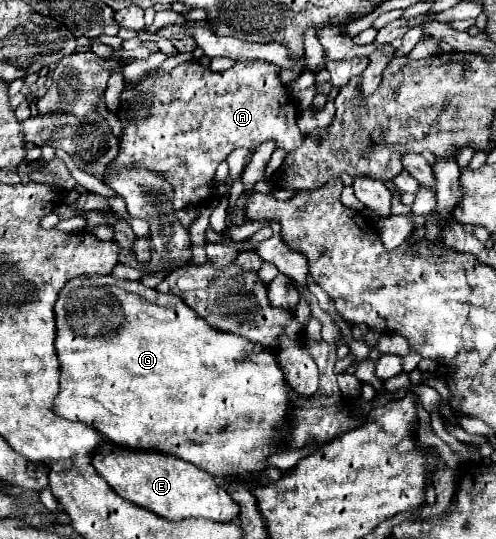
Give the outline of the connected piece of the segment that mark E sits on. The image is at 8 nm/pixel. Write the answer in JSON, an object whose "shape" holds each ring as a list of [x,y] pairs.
{"shape":[[[103,439],[94,455],[96,471],[108,481],[108,485],[126,501],[136,503],[168,521],[182,521],[188,517],[204,517],[210,521],[228,523],[240,513],[240,507],[232,501],[228,491],[212,479],[200,467],[174,455],[160,455],[154,451],[134,451],[122,448]]]}

